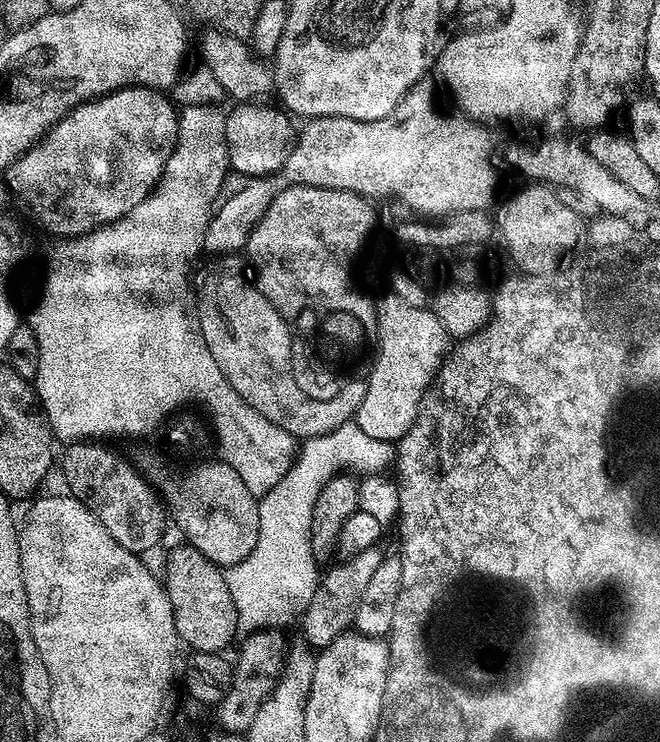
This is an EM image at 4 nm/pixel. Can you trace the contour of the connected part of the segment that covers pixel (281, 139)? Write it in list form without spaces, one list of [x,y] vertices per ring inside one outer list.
[[[240,102],[226,115],[226,146],[233,173],[241,176],[270,176],[286,162],[294,143],[293,121],[287,111],[271,108],[268,102]]]

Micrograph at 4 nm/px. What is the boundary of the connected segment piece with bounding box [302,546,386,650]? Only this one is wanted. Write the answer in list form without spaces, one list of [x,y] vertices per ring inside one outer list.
[[[380,546],[367,548],[362,550],[362,554],[354,554],[341,559],[339,561],[341,564],[333,563],[331,565],[333,568],[325,576],[323,573],[319,577],[314,590],[314,598],[310,598],[302,617],[304,636],[313,644],[313,649],[319,650],[326,647],[353,627],[356,607],[362,598],[362,590],[366,590],[370,578],[374,575],[374,570],[378,570],[378,566],[386,555],[385,549],[382,549],[383,547]]]

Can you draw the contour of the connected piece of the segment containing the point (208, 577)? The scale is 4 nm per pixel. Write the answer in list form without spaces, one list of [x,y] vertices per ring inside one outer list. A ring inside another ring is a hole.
[[[180,542],[180,545],[178,545],[177,548],[169,554],[168,561],[166,561],[164,564],[164,576],[162,572],[162,583],[164,589],[166,590],[166,594],[170,598],[170,606],[172,607],[172,613],[174,614],[174,626],[176,627],[177,637],[179,637],[183,643],[185,640],[185,642],[189,644],[189,649],[191,649],[192,652],[223,653],[225,651],[224,647],[226,647],[232,639],[237,639],[238,633],[236,630],[236,611],[234,610],[234,598],[230,598],[230,590],[226,590],[226,578],[224,577],[224,572],[222,571],[219,564],[210,562],[210,558],[203,556],[203,554],[201,554],[201,552],[199,552],[196,548],[193,548],[191,544],[187,542]]]

